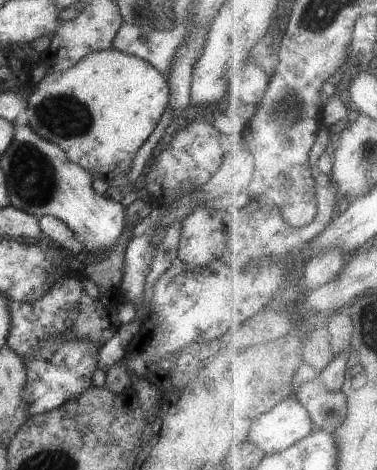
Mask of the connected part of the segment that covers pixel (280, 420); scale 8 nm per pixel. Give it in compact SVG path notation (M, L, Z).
M294 394L290 400L278 404L274 412L257 420L250 430L248 442L268 454L293 447L318 430L318 426L310 409Z

